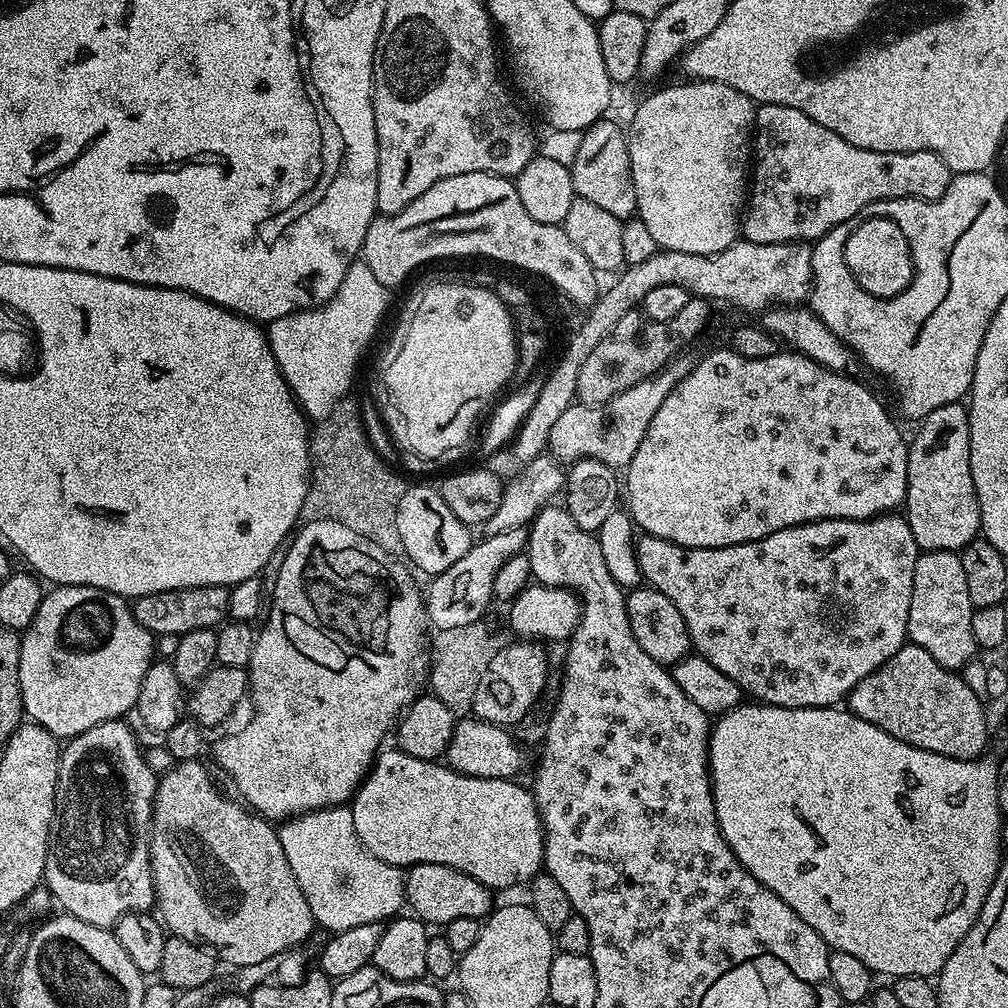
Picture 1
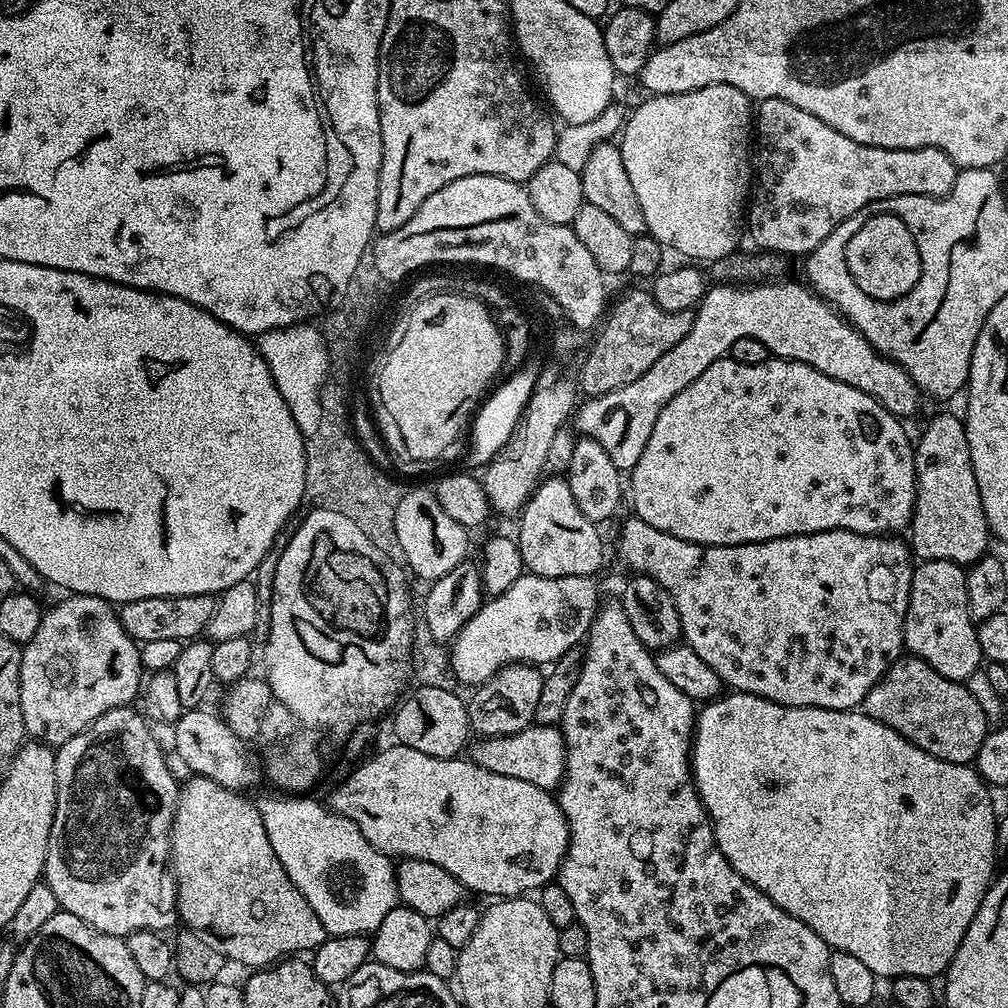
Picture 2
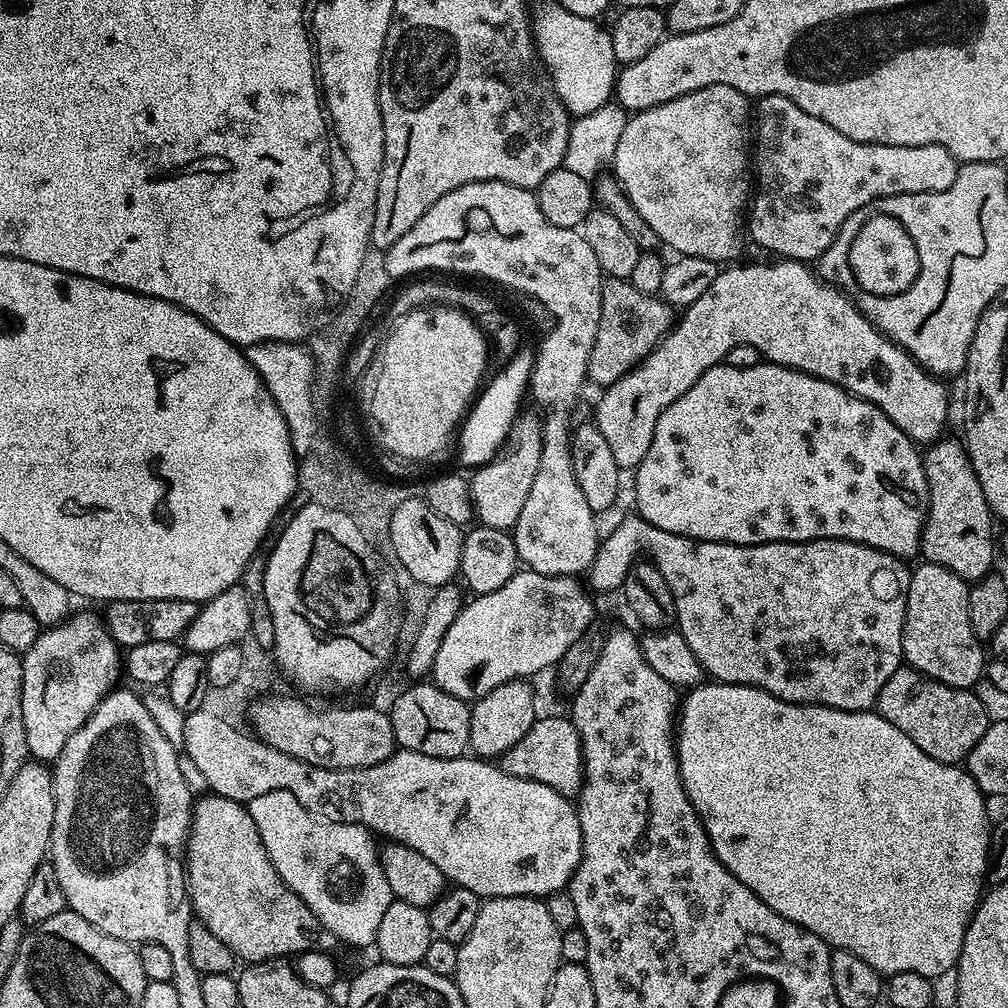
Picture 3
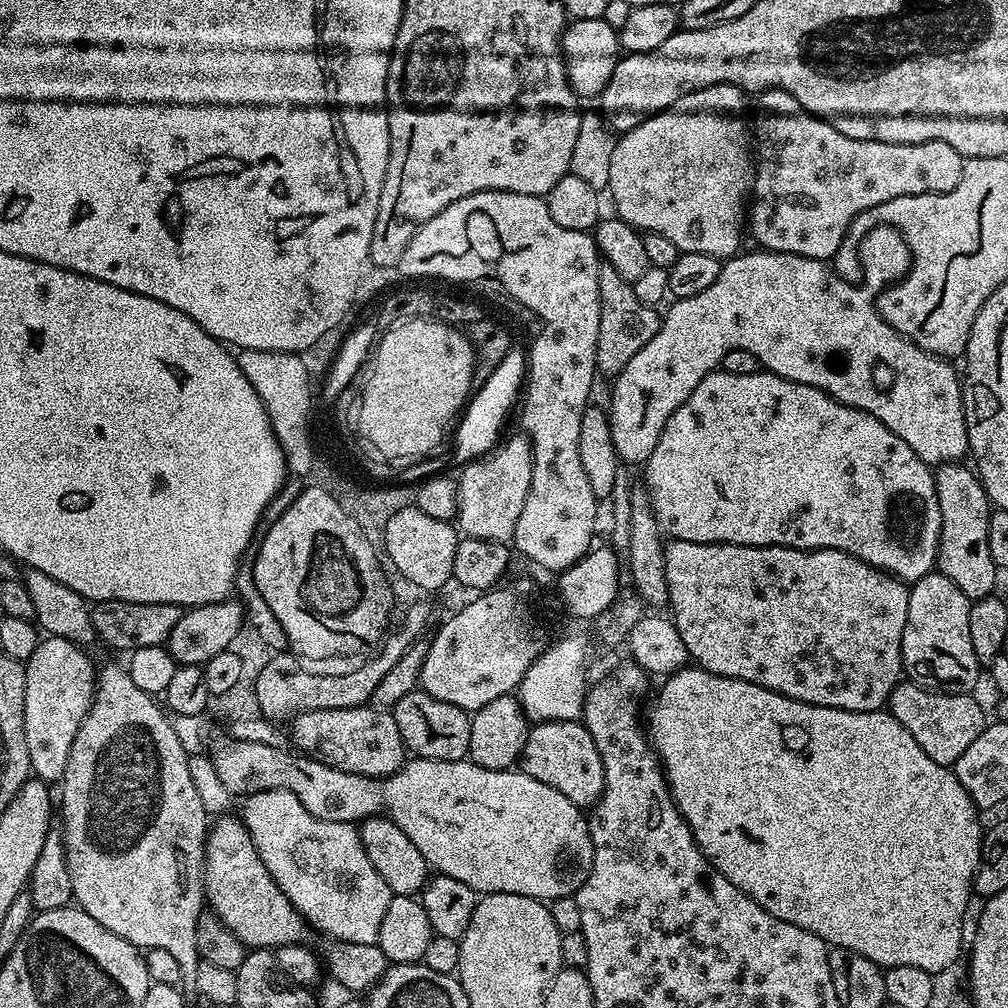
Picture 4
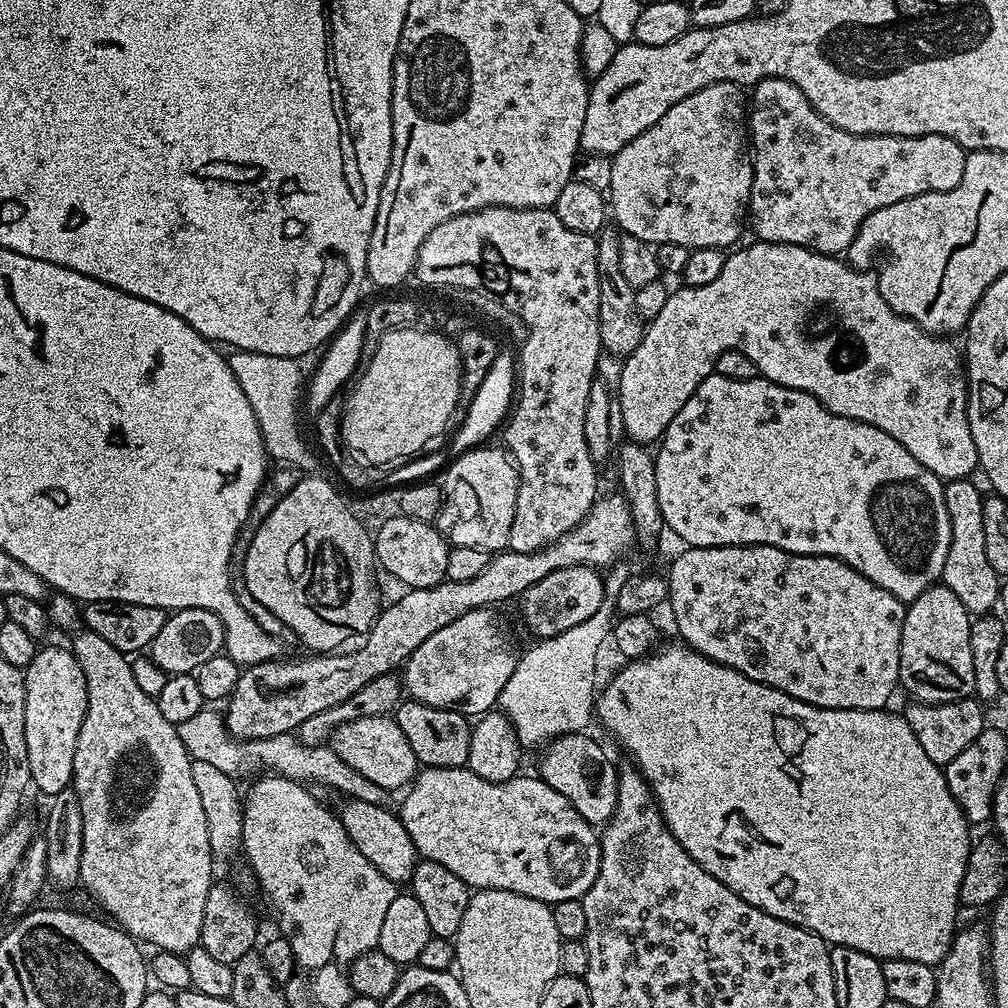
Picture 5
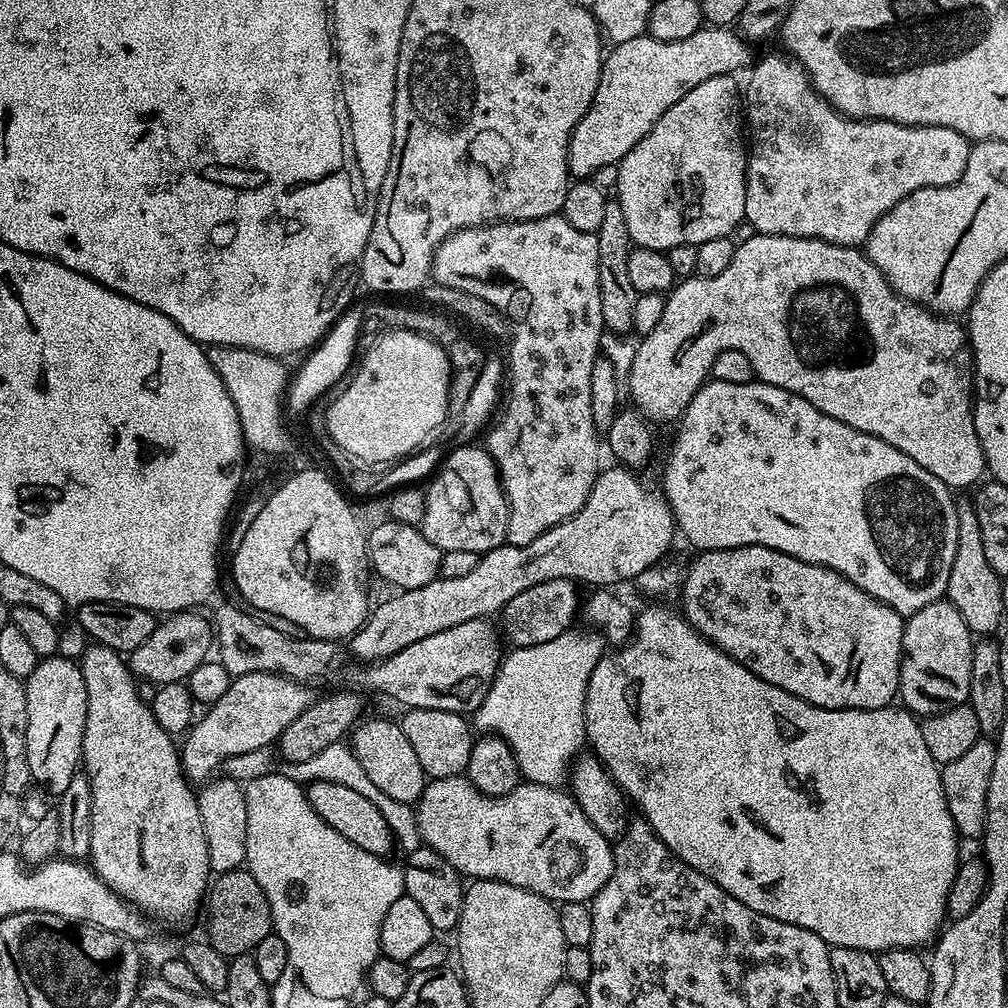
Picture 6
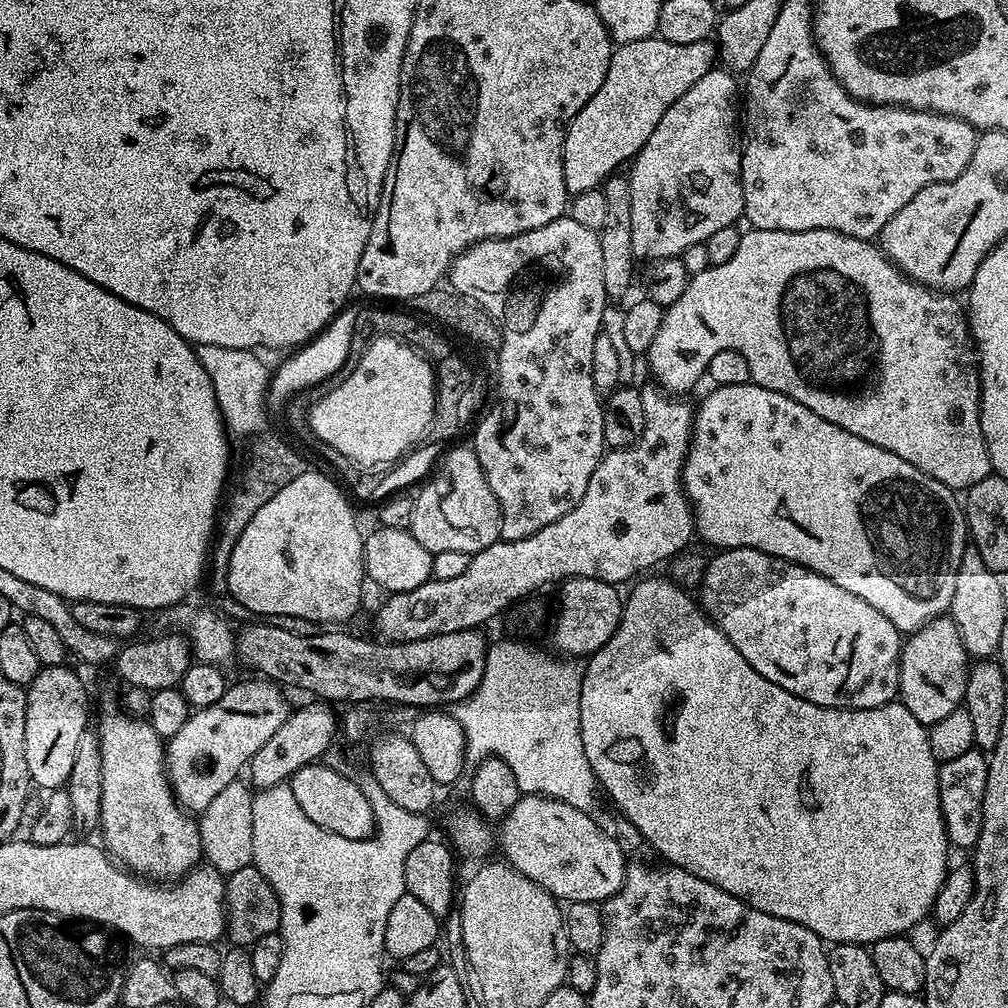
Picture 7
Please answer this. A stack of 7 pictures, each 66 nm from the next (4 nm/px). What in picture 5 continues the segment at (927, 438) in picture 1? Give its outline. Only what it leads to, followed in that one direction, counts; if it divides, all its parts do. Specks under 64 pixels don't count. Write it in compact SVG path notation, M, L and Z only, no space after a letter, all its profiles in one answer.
M965 478L950 480L944 485L946 510L950 514L950 554L946 554L942 582L954 590L954 594L958 594L958 602L966 606L969 614L979 618L997 607L1002 577L994 570L994 566L990 566L990 558L986 558L986 533L982 527L985 497L980 496L972 482Z

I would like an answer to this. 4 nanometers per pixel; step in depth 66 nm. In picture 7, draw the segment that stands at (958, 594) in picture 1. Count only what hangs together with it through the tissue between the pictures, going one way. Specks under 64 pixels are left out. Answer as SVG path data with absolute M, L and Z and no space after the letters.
M951 615L935 616L903 641L900 649L899 699L910 710L910 714L914 714L914 718L918 718L918 722L922 722L925 726L942 722L946 714L950 714L964 703L969 667L968 651L962 642L962 634L958 632L958 626L952 621Z

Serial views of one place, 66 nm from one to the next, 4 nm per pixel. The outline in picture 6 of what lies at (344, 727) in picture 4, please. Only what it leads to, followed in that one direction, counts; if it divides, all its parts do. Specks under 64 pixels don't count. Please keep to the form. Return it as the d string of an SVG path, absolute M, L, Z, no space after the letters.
M395 719L367 720L357 723L351 733L350 747L353 754L362 764L362 769L366 770L367 777L383 793L390 794L390 798L403 804L415 805L423 794L426 783L422 762L418 762L406 734L402 734L399 723Z

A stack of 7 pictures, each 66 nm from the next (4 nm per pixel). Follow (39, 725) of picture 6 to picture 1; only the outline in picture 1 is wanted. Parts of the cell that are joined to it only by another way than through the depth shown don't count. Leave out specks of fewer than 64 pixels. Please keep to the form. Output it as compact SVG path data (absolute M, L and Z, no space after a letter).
M61 584L53 587L51 590L45 591L42 602L38 606L38 614L34 614L34 622L30 622L30 626L25 628L22 635L20 636L20 661L18 662L18 678L20 679L20 689L22 690L22 702L24 703L24 716L27 717L31 723L41 724L46 730L50 730L50 734L54 734L57 738L71 738L82 734L86 730L90 730L94 726L98 726L102 722L107 720L119 720L127 717L127 712L131 713L136 707L138 702L138 694L142 689L142 680L146 677L147 670L154 663L154 636L153 633L149 632L148 629L144 628L134 618L132 613L131 603L125 597L114 594L110 590L98 590L94 586L78 586L77 584Z

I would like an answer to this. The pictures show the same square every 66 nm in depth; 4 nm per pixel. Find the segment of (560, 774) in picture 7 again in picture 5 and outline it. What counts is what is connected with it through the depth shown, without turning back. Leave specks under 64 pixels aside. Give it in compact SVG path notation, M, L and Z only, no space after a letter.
M602 606L586 622L578 622L578 626L570 626L570 630L554 638L536 640L533 648L517 659L510 682L502 686L498 708L510 718L516 737L525 749L539 744L540 748L557 736L584 732L587 724L593 723L598 695L596 659L613 632L613 617L608 617L608 608Z

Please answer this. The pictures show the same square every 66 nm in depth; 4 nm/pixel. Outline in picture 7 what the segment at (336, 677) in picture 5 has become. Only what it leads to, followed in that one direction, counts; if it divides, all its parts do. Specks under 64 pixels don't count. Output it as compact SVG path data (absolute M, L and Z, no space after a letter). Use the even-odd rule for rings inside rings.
M646 386L640 388L642 394L642 410L646 414L646 426L642 430L642 438L638 438L628 448L617 448L609 451L600 459L598 466L594 470L594 474L590 474L590 482L586 485L586 494L582 494L582 502L578 502L578 506L574 506L574 510L570 510L570 514L562 514L562 518L558 518L558 522L550 522L550 526L542 526L542 530L538 530L538 534L534 534L530 538L522 538L521 540L502 540L486 546L486 550L475 553L472 556L470 566L465 570L459 578L446 578L445 580L427 580L422 586L418 586L409 592L393 592L387 597L388 601L381 606L376 612L376 628L381 632L385 641L394 644L405 644L411 640L421 640L427 636L441 636L442 634L450 634L451 632L461 632L462 630L476 630L487 620L492 620L507 604L515 602L519 596L528 596L531 592L536 592L539 588L544 588L547 584L553 586L559 585L565 580L573 580L574 578L598 578L607 584L623 585L623 580L631 578L635 572L644 572L647 568L652 568L655 564L671 561L672 557L678 555L683 548L689 547L693 543L694 533L696 532L696 522L692 515L692 505L688 502L688 496L684 493L684 459L688 457L688 448L692 445L692 422L694 419L693 405L688 405L684 398L673 398L669 393L661 390L659 387ZM252 678L256 680L244 680L241 684L233 683L214 702L214 706L195 709L189 715L186 726L178 730L178 734L167 737L166 740L166 771L168 780L172 783L172 790L176 793L176 799L180 801L181 808L192 814L203 813L210 802L215 800L215 796L230 783L234 783L241 775L242 769L249 760L262 750L263 744L274 735L274 730L286 722L290 705L283 696L281 689L273 681L267 678Z

